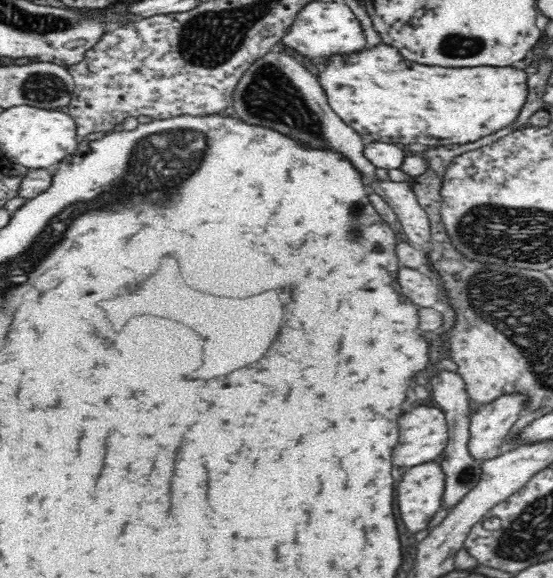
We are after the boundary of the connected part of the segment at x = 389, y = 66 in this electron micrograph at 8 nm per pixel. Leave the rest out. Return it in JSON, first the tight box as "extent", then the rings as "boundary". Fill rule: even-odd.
{"extent":[318,44,527,146],"boundary":[[[378,44],[354,56],[330,56],[320,62],[318,80],[334,112],[361,136],[363,144],[374,142],[446,146],[468,144],[510,126],[526,102],[527,74],[520,68],[430,68],[400,56],[392,46]]]}

